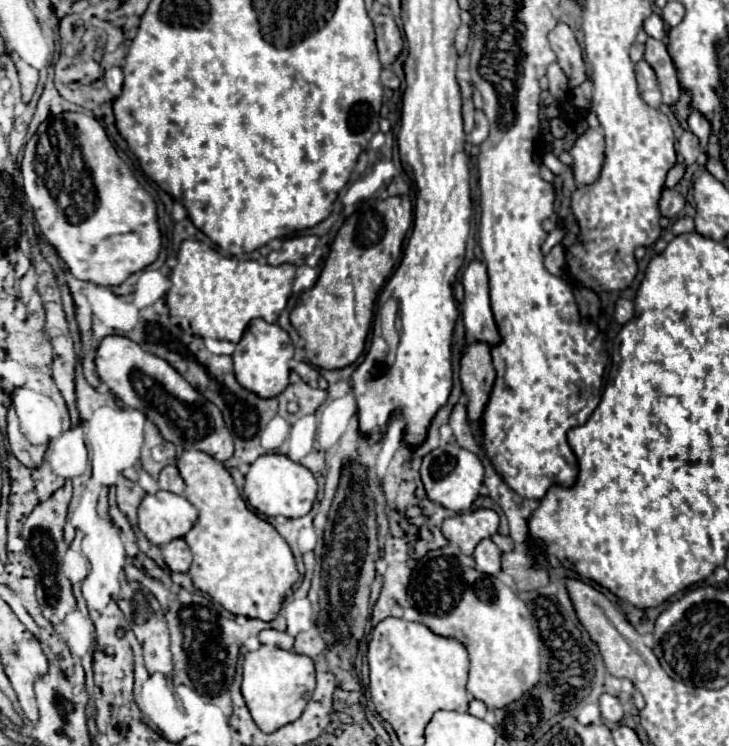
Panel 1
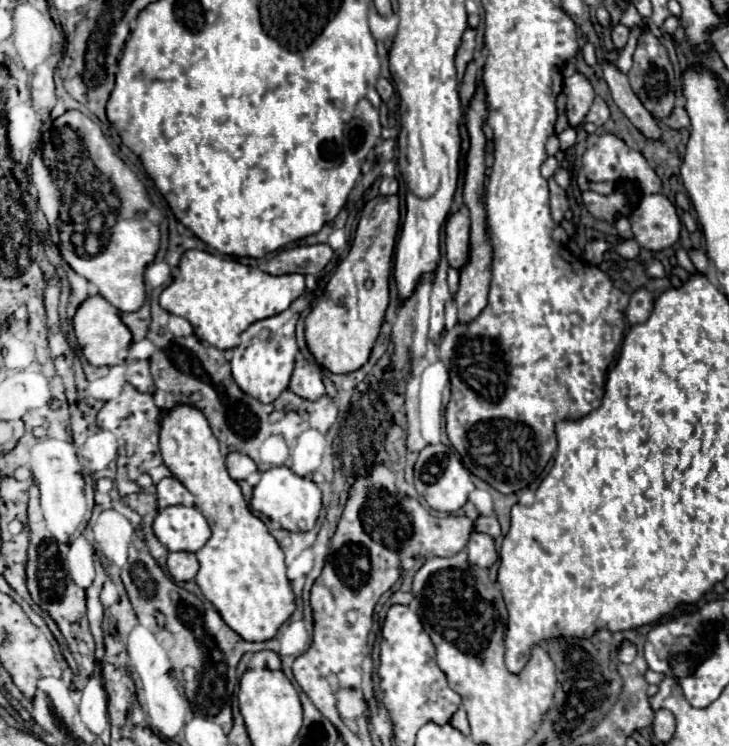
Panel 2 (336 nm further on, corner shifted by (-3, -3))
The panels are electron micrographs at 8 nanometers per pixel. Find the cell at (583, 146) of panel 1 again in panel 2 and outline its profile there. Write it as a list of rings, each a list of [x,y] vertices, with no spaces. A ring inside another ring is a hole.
[[[603,133],[597,137],[595,145],[591,145],[585,153],[583,153],[583,173],[587,175],[589,181],[623,181],[623,177],[631,177],[633,181],[639,181],[639,187],[643,189],[643,193],[657,193],[661,189],[661,181],[655,175],[655,171],[649,167],[649,163],[645,161],[645,157],[627,147],[619,137],[611,135],[611,133]]]

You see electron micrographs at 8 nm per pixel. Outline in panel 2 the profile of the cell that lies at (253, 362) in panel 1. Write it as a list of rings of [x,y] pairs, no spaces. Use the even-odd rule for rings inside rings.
[[[303,295],[297,301],[291,303],[291,307],[279,315],[261,319],[249,329],[243,331],[241,343],[233,349],[233,359],[231,359],[231,369],[233,369],[233,379],[243,389],[247,395],[271,403],[275,401],[289,385],[291,371],[295,365],[295,355],[297,355],[297,343],[295,343],[295,323],[299,319],[299,313],[309,305],[311,295]]]

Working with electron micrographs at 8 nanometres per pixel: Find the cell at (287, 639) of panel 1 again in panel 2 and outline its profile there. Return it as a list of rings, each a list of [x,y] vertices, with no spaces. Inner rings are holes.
[[[257,651],[257,653],[253,655],[251,667],[253,667],[253,669],[261,669],[261,667],[281,669],[281,657],[279,657],[275,651]]]

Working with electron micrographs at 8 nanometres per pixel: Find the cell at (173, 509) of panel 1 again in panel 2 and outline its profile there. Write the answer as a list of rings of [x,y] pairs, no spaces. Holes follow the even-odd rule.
[[[171,505],[159,509],[153,521],[153,531],[155,537],[169,551],[195,553],[211,537],[211,529],[201,511],[197,507],[185,507],[185,505]]]

